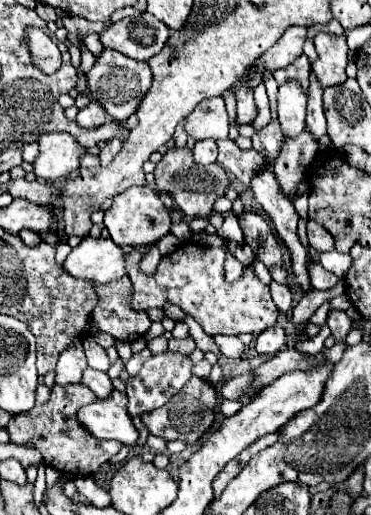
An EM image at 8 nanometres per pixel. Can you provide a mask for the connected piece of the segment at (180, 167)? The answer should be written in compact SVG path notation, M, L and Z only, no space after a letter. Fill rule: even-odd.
M184 146L184 148L168 150L162 156L162 160L156 164L156 170L154 170L154 182L156 182L156 192L168 194L188 218L194 218L194 216L208 218L212 212L214 200L222 196L228 186L228 176L218 164L210 164L206 168L198 166L192 158L192 150Z

